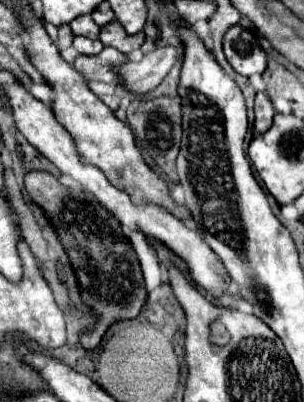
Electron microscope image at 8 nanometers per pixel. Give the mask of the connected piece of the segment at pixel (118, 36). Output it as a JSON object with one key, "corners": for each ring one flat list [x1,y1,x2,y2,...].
{"corners":[[116,20,110,22,110,24,106,24,106,26,102,26,102,30,100,30,100,42,104,46,112,46,112,48,124,52,124,54,130,54,132,50,140,48,142,42,144,42,144,38,146,38,144,32,128,34,122,28,122,24,118,24]]}

